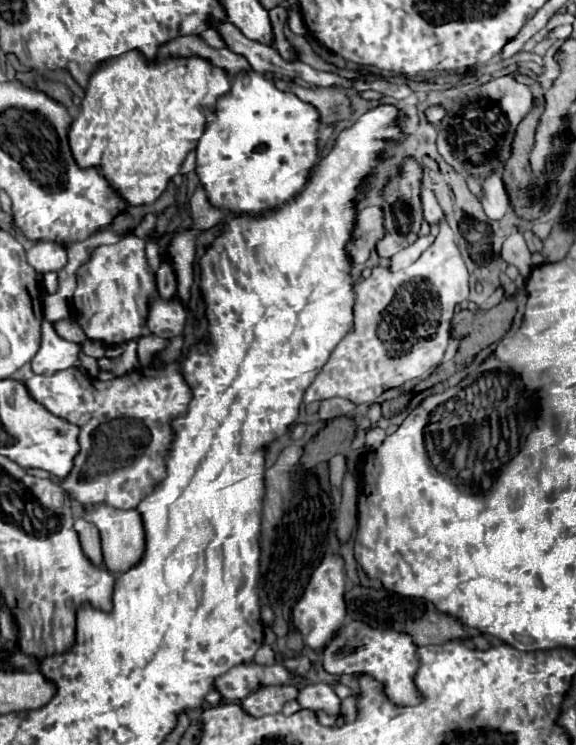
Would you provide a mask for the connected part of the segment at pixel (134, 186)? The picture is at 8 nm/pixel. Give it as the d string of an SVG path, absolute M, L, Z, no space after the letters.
M127 51L125 55L119 55L115 57L113 61L107 61L103 67L99 67L91 79L89 79L89 85L87 85L87 91L85 91L85 99L81 103L81 111L79 115L75 117L71 129L69 129L69 145L71 145L71 151L73 151L73 157L77 161L79 167L89 167L89 165L97 165L101 169L101 173L109 179L109 183L119 191L119 195L123 199L127 199L129 205L143 205L143 203L153 203L167 187L169 179L175 177L187 157L189 151L193 151L197 147L197 141L201 139L203 131L205 131L205 125L207 125L207 119L205 119L205 113L203 109L209 109L209 111L215 111L215 103L217 103L217 97L223 97L231 91L231 85L229 85L229 77L227 77L227 71L223 67L215 67L209 59L203 59L203 57L169 57L165 61L161 59L155 59L155 61L149 61L141 51Z

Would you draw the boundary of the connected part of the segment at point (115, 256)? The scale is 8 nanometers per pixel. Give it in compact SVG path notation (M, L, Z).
M127 233L115 245L97 247L91 261L77 271L73 317L89 339L101 341L107 347L121 345L129 339L151 335L147 329L147 309L153 293L157 293L157 285L155 275L147 267L145 241Z

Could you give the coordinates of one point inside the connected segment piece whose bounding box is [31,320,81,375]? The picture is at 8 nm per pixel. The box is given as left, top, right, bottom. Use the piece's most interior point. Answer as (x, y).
(55, 354)

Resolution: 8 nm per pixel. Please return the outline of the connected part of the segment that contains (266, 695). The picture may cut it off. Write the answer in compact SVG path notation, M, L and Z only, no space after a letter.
M267 685L245 697L241 705L249 715L261 717L269 713L279 713L287 701L297 699L297 693L299 689L295 685Z

